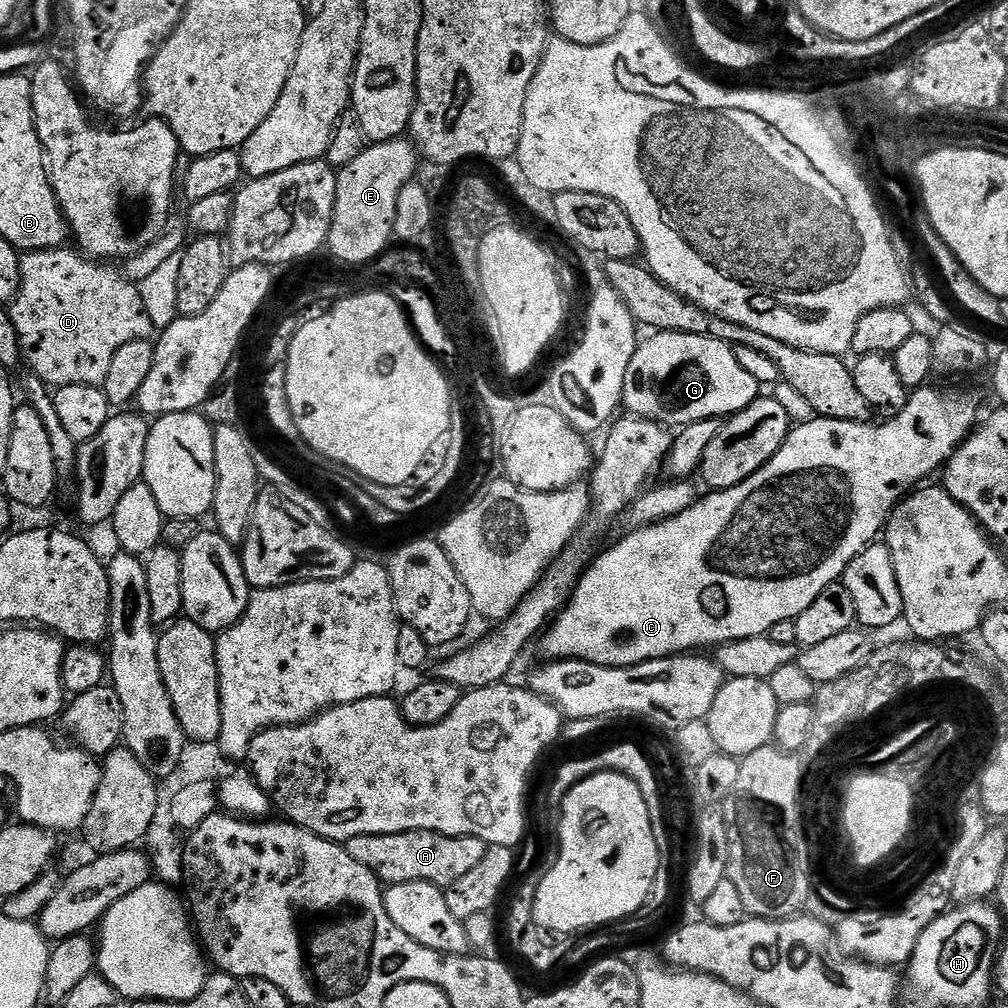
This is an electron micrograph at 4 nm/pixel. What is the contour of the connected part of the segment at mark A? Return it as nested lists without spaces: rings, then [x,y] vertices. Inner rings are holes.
[[[399,832],[398,834],[362,834],[346,841],[346,847],[350,858],[354,858],[354,862],[366,866],[366,870],[370,870],[370,874],[374,874],[380,879],[381,885],[430,882],[434,886],[446,889],[454,882],[458,882],[458,878],[465,876],[468,871],[474,870],[474,866],[478,866],[478,862],[482,862],[482,858],[486,858],[490,845],[482,842],[482,838],[473,836],[447,836],[437,832]]]

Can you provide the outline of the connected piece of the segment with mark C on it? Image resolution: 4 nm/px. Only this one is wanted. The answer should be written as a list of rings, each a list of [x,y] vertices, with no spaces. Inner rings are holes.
[[[932,386],[917,388],[909,395],[908,404],[899,414],[885,419],[880,425],[859,420],[825,420],[811,418],[805,424],[791,429],[782,446],[766,461],[766,463],[750,478],[738,482],[738,486],[709,491],[709,496],[701,495],[682,514],[672,516],[669,520],[657,520],[654,524],[637,527],[637,532],[624,536],[613,548],[597,555],[584,569],[576,587],[568,597],[567,605],[560,609],[558,615],[547,625],[546,631],[539,637],[538,645],[548,655],[549,661],[585,660],[607,668],[629,668],[647,660],[661,660],[663,656],[679,656],[693,650],[711,649],[713,646],[729,644],[735,640],[745,640],[755,636],[767,636],[768,631],[778,622],[795,620],[826,586],[837,583],[843,577],[846,566],[862,550],[867,548],[883,533],[885,524],[896,505],[909,495],[931,472],[939,473],[954,450],[968,433],[976,427],[976,404],[968,396],[960,392],[935,392]]]

